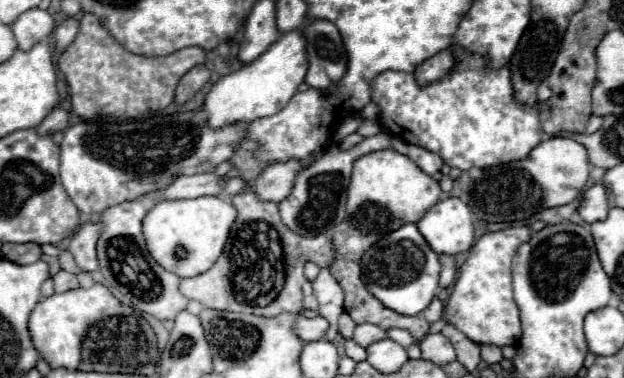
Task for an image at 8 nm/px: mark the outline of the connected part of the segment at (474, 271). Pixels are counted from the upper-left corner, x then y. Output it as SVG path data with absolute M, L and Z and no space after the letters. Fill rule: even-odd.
M528 225L482 235L472 245L468 259L460 267L458 279L444 307L442 319L460 329L470 341L478 345L496 345L496 347L516 345L522 335L522 325L520 325L520 309L512 299L510 265L516 249L530 237L532 229Z

